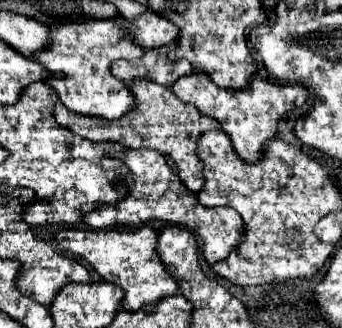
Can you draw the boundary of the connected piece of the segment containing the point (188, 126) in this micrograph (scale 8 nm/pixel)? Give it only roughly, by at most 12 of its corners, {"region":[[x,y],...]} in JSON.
{"region":[[130,83],[136,109],[104,121],[54,117],[72,133],[160,151],[182,183],[202,191],[198,137],[216,119],[166,85]]}

